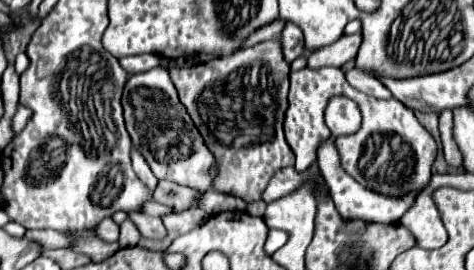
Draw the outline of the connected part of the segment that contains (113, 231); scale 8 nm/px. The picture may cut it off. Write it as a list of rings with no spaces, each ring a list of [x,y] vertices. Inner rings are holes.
[[[107,217],[107,219],[103,219],[99,225],[97,225],[97,235],[103,239],[103,241],[117,241],[119,239],[119,225],[111,219],[111,217]]]

